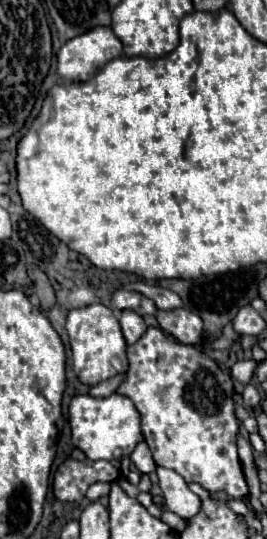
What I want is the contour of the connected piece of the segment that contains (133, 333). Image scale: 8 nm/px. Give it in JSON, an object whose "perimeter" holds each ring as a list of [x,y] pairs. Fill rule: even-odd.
{"perimeter":[[[120,312],[120,326],[126,344],[134,344],[146,332],[146,324],[136,312]]]}

